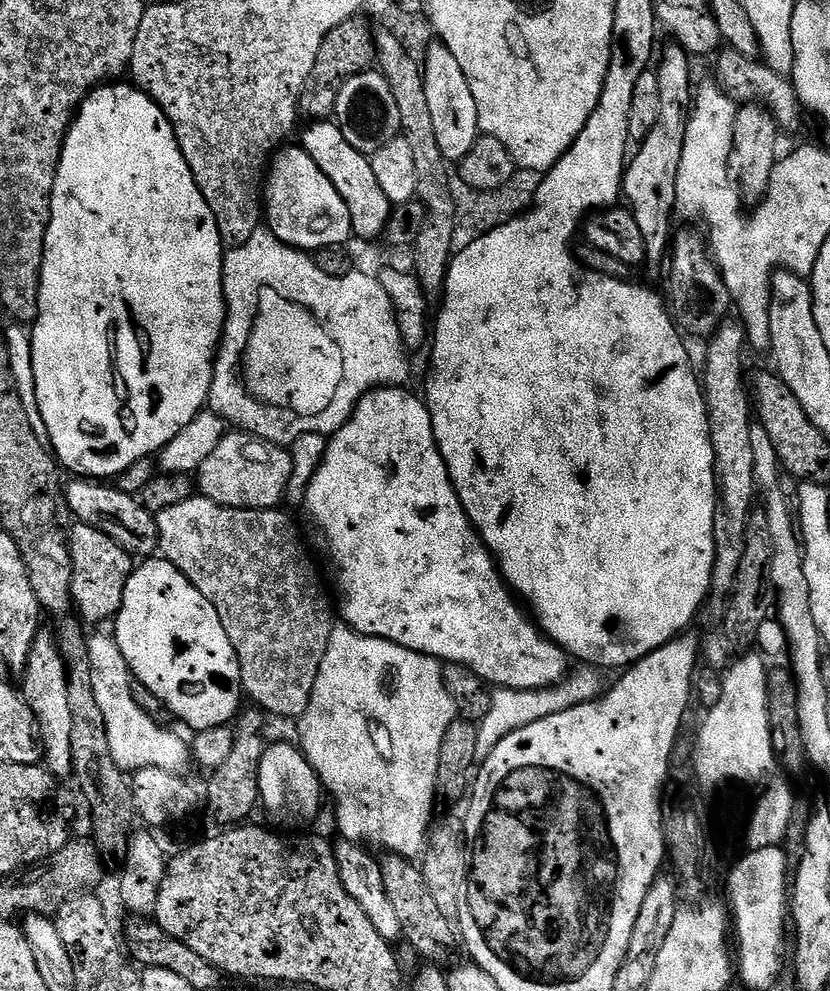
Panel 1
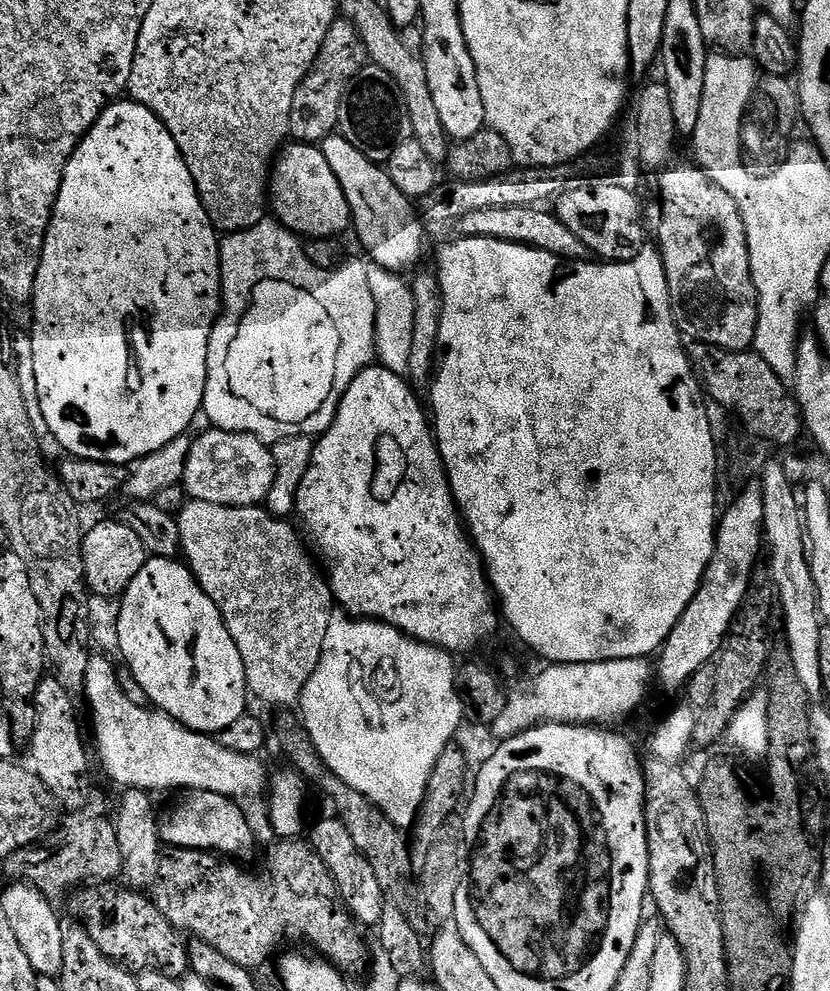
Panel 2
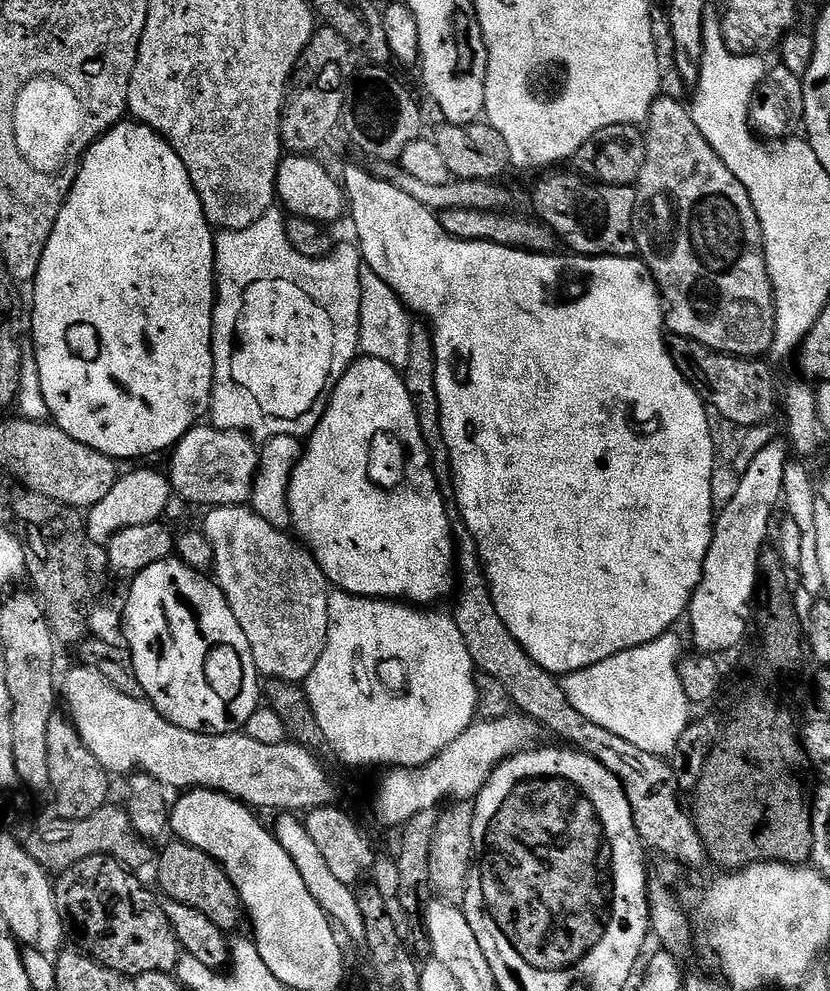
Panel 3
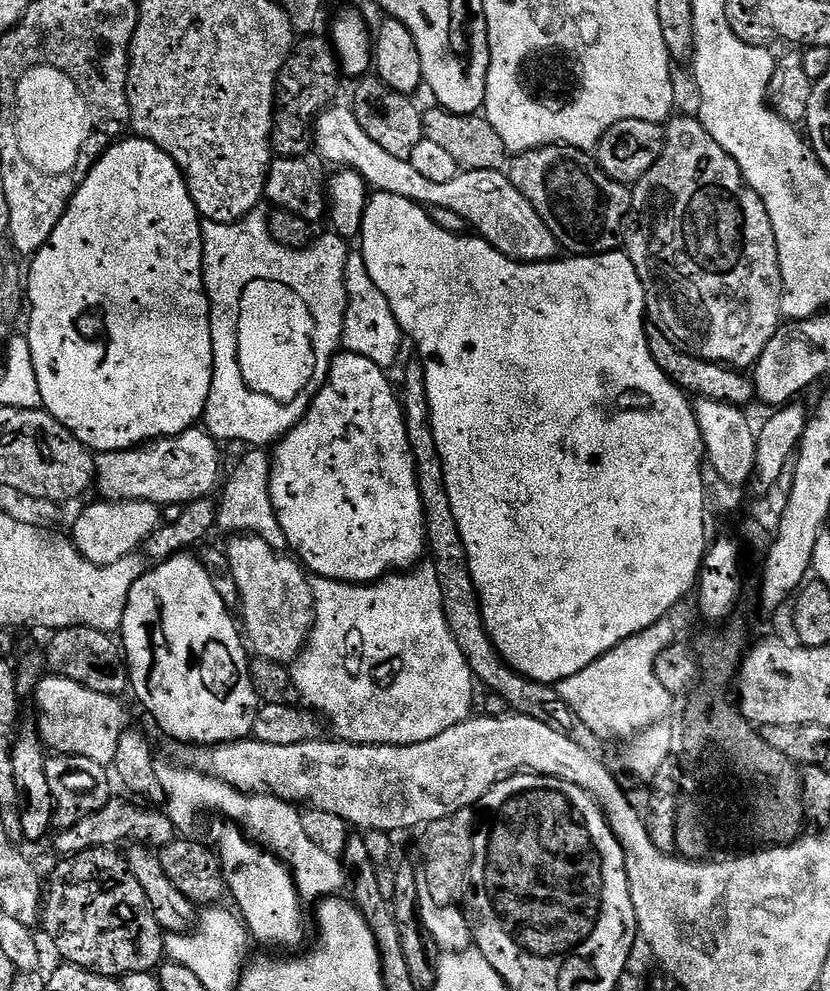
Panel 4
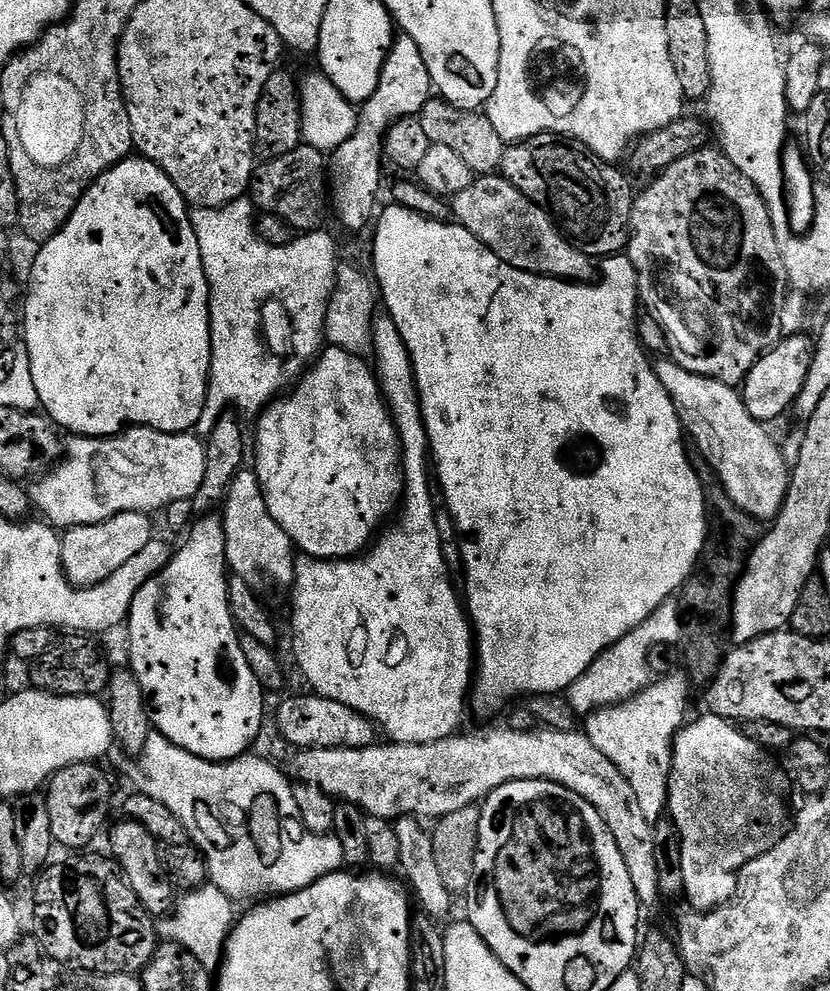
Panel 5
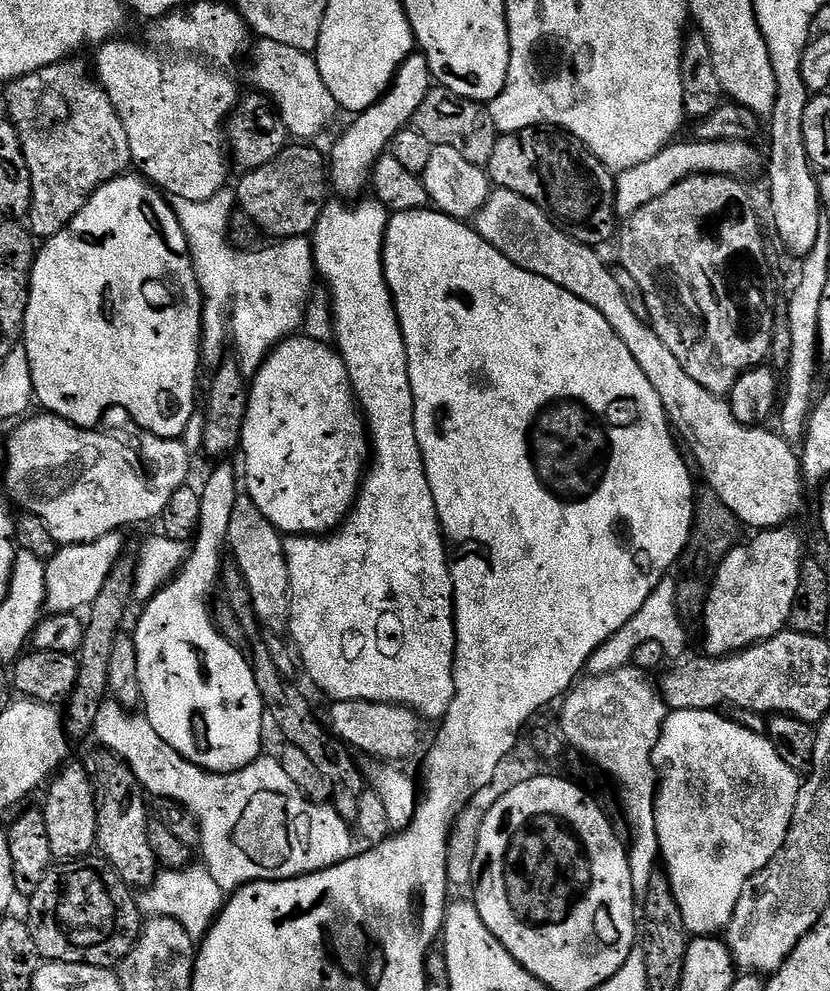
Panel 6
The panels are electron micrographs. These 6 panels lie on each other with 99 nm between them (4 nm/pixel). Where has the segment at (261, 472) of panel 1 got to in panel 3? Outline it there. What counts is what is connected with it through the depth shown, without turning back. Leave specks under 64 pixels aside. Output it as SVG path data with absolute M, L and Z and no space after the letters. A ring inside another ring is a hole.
M193 426L171 453L170 483L173 493L189 505L247 505L252 499L256 469L260 467L258 448L253 437L243 432L227 432L225 428L215 426L200 427Z

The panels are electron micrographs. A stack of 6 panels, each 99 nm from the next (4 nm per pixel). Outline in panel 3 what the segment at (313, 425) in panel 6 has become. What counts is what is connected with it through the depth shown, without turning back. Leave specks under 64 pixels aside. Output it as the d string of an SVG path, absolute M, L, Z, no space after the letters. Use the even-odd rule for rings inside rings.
M361 355L353 360L348 365L348 369L335 381L328 398L328 405L325 406L324 413L320 416L320 425L317 428L315 425L311 429L307 437L308 444L306 440L306 447L290 478L288 505L295 535L302 541L303 547L307 548L316 559L318 566L324 572L324 577L328 579L333 589L348 592L351 596L387 598L393 602L411 602L416 606L428 606L424 604L432 604L435 600L442 599L451 588L451 592L454 588L454 543L452 527L449 524L450 512L444 509L444 496L440 493L439 482L435 480L437 477L430 474L429 450L419 430L418 414L406 390L401 369L390 366L373 356Z

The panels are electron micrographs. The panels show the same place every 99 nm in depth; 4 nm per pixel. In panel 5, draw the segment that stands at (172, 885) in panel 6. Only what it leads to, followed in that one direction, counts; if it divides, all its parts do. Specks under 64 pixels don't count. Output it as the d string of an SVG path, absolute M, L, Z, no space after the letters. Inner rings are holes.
M210 882L202 888L193 888L175 901L171 913L159 921L158 932L165 941L180 944L202 962L202 966L212 974L219 969L224 957L224 946L232 932L232 926L238 919L234 902L222 890L218 890Z

